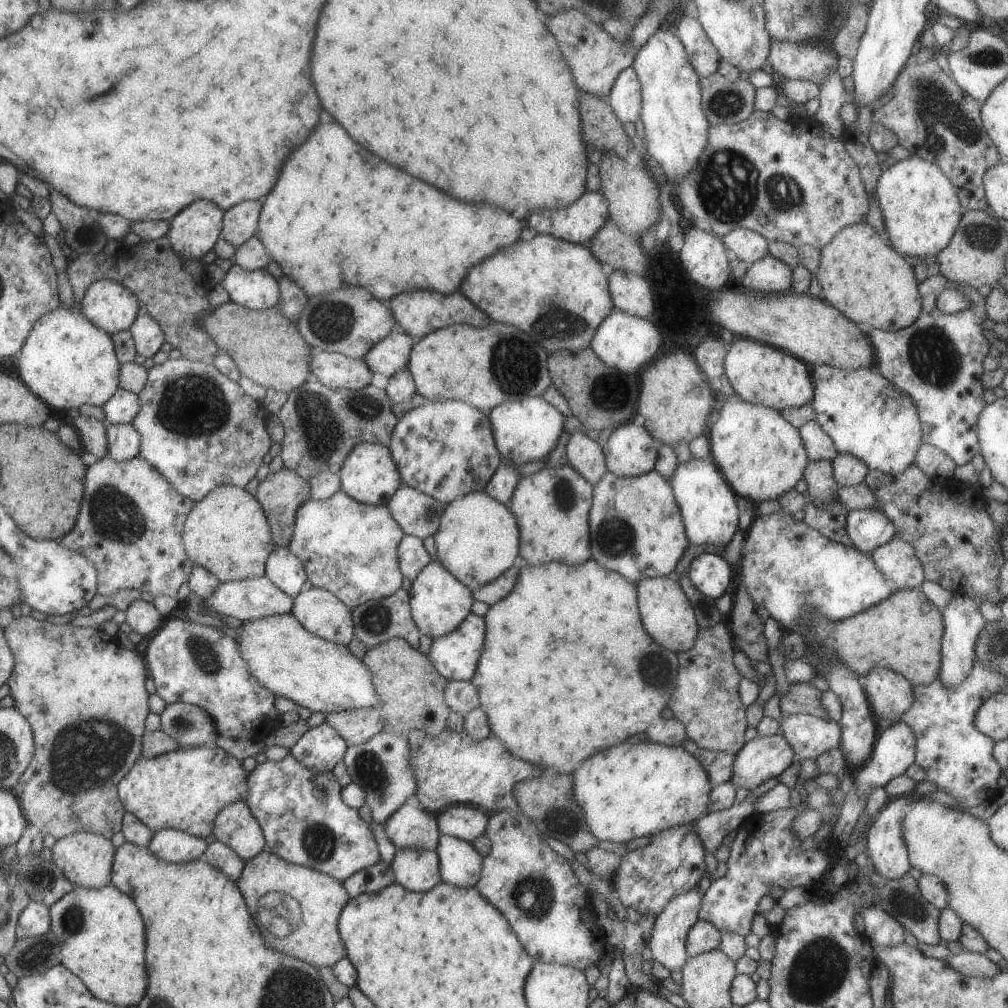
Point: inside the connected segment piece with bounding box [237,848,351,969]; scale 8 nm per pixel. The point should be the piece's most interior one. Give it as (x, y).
(317, 941)

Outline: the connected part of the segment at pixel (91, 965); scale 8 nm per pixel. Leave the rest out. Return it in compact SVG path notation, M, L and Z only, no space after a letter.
M112 884L101 889L76 886L71 893L64 894L55 902L49 911L52 932L60 942L61 964L80 978L96 998L121 1007L138 1004L144 998L149 978L145 955L146 927L130 896Z

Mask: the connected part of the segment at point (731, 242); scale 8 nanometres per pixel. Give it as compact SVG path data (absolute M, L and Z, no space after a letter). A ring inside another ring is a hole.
M737 228L721 239L732 256L749 265L769 254L769 240L755 230Z

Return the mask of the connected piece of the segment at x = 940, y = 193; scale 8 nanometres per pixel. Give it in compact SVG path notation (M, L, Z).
M914 155L891 167L885 167L878 179L877 200L885 222L889 242L909 261L936 258L950 244L964 208L956 187L936 164Z

